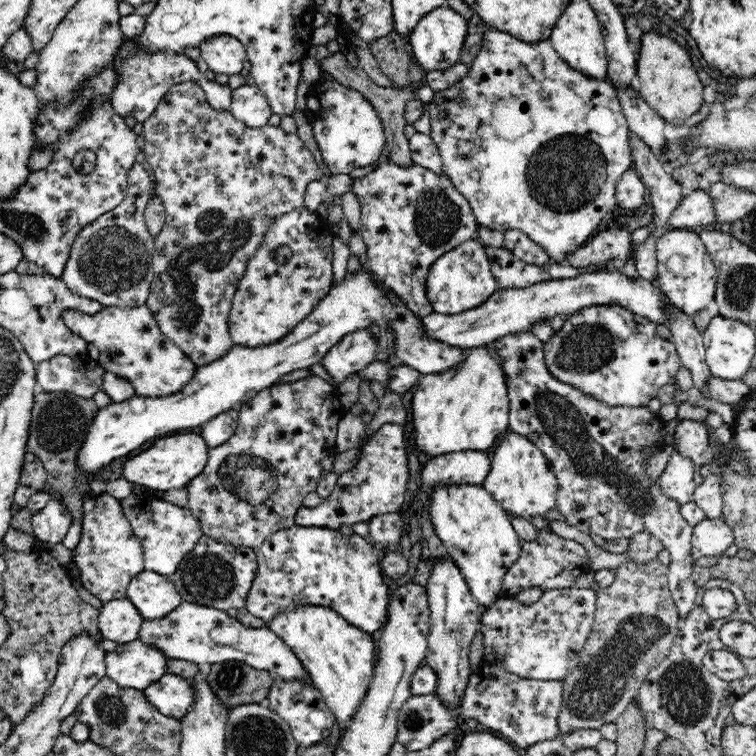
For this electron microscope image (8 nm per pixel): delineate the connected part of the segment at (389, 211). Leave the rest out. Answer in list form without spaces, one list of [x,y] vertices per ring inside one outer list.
[[[380,160],[372,172],[353,179],[350,190],[360,204],[358,232],[366,244],[367,262],[371,272],[384,281],[420,318],[428,316],[433,311],[432,302],[426,293],[426,276],[430,272],[430,266],[442,254],[456,248],[460,243],[477,238],[479,225],[468,199],[460,194],[448,175],[436,175],[432,170],[416,163],[398,166],[392,160]]]

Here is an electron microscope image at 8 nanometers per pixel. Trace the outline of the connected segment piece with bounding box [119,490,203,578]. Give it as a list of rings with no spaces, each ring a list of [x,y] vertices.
[[[145,490],[139,494],[130,493],[119,500],[133,533],[140,539],[145,568],[150,572],[171,578],[180,566],[182,558],[196,546],[203,535],[198,519],[187,507],[172,504],[156,498],[154,492]]]

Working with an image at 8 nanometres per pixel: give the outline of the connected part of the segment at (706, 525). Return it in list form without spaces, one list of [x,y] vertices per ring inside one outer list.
[[[706,518],[693,526],[691,543],[700,550],[702,557],[725,555],[726,549],[735,542],[733,530],[720,518]]]

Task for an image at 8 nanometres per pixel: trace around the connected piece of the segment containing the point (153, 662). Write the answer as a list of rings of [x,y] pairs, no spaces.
[[[136,639],[107,652],[106,676],[122,688],[143,692],[166,673],[167,660],[163,652]]]

